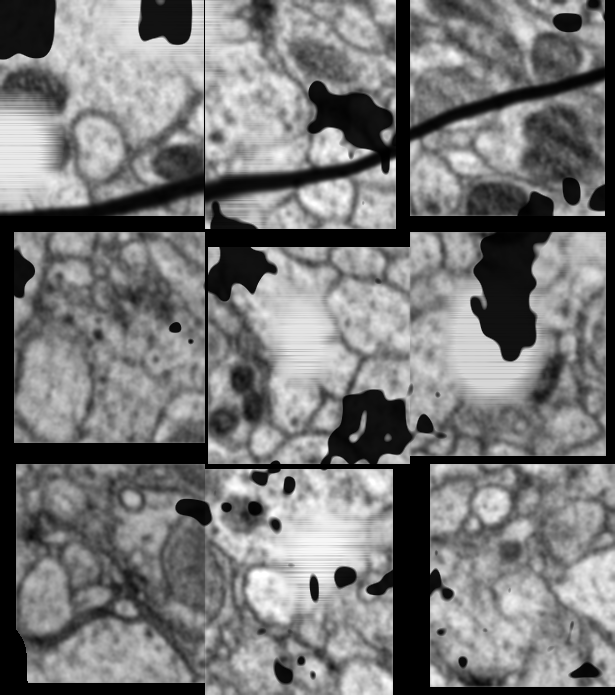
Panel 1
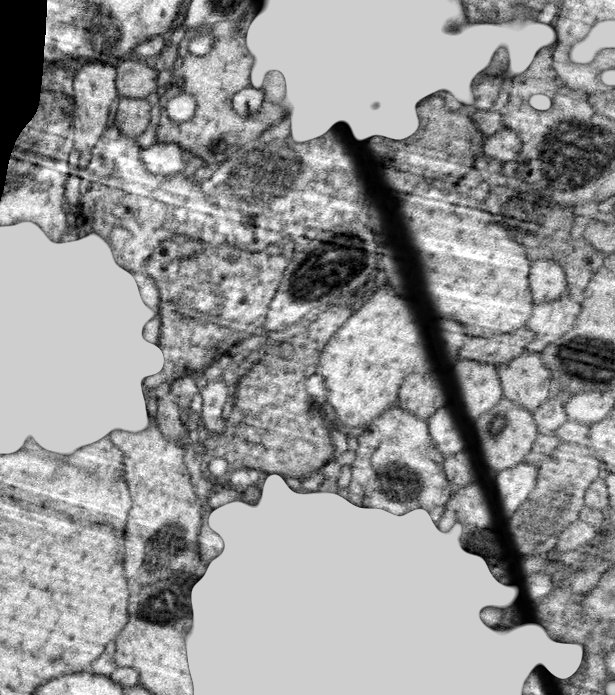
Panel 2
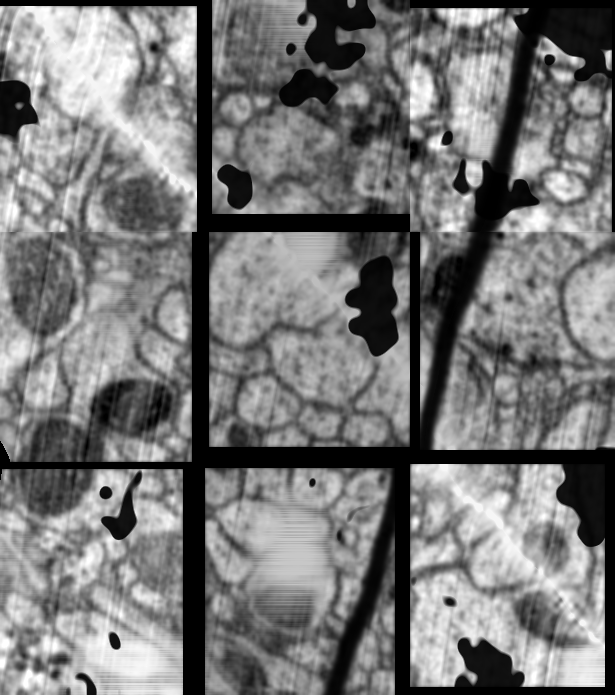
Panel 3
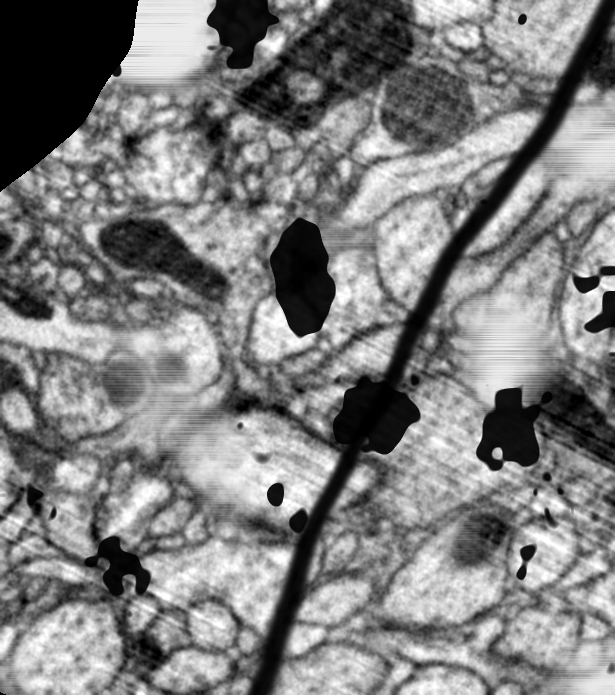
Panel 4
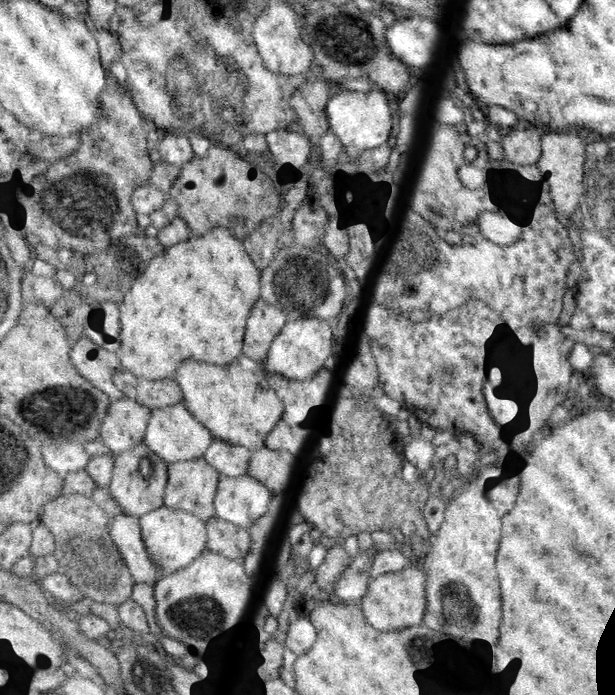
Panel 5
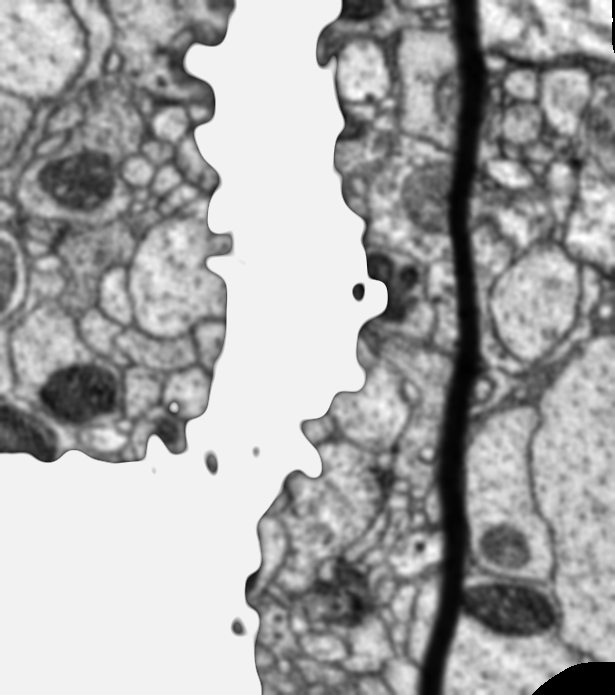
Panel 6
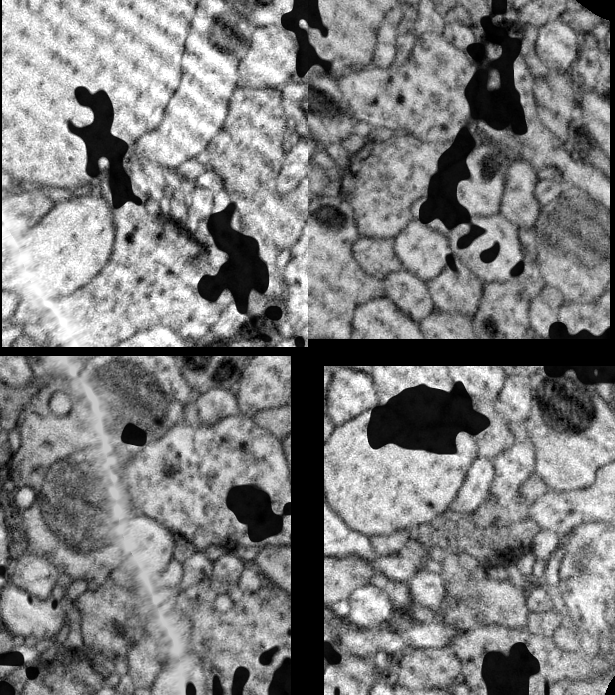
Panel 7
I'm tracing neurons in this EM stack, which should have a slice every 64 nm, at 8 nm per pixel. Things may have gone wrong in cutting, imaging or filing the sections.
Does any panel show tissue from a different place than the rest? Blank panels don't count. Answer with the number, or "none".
4

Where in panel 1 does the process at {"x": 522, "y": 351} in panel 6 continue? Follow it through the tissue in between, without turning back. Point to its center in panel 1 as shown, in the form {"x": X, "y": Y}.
{"x": 52, "y": 397}

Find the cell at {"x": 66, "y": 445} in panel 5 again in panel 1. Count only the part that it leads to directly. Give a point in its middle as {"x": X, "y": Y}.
{"x": 464, "y": 162}

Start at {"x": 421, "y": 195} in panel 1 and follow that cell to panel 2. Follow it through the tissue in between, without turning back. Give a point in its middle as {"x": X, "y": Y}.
{"x": 504, "y": 433}

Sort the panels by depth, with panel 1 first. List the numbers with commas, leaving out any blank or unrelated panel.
1, 7, 6, 3, 5, 2

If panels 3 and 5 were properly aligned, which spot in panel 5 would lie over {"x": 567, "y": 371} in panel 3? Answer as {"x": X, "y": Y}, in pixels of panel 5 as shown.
{"x": 481, "y": 435}

